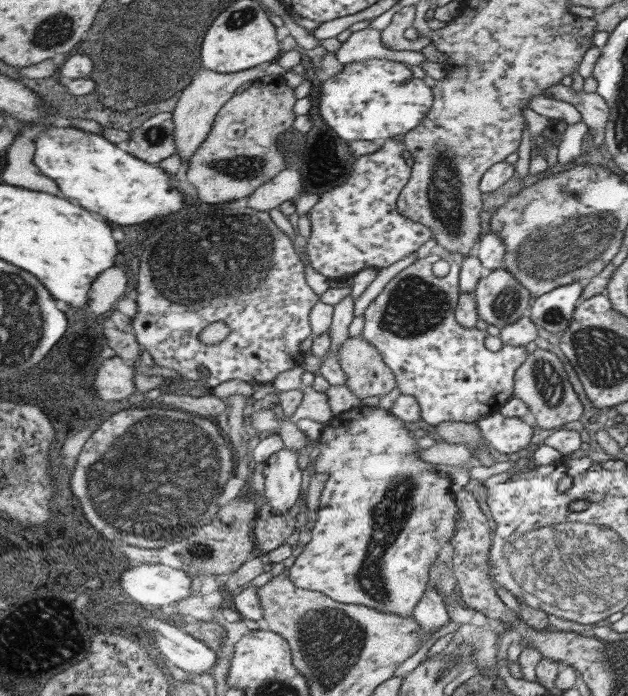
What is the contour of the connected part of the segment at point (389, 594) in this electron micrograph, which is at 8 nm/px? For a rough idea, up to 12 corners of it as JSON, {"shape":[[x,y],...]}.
{"shape":[[389,410],[321,428],[289,581],[411,617],[456,531]]}

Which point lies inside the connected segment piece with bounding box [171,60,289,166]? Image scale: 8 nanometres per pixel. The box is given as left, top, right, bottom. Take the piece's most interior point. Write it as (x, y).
(198, 103)

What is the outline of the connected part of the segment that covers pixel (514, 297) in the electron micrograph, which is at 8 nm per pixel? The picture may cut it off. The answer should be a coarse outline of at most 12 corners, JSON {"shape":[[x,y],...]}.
{"shape":[[502,267],[472,292],[479,320],[503,328],[523,317],[529,292]]}

